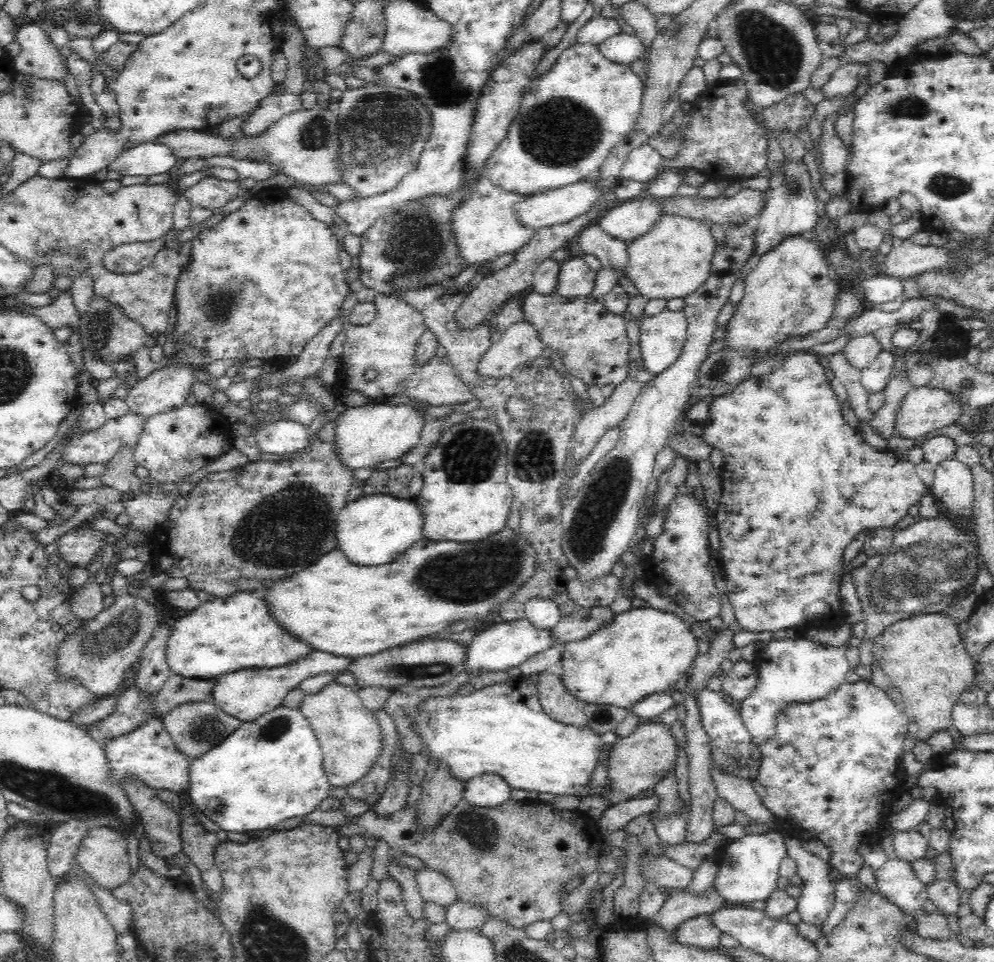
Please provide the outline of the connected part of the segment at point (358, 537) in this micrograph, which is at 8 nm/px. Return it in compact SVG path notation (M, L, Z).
M392 496L360 497L350 501L335 520L335 546L352 563L363 567L396 562L423 536L423 518L414 501Z

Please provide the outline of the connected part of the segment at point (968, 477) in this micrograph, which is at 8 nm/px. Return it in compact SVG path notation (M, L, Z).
M946 458L933 465L932 494L950 515L970 518L972 473L968 465L955 458Z

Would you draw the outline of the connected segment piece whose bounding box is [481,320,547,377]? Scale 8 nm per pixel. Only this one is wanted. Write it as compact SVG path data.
M523 321L503 334L500 342L482 358L483 376L502 377L510 374L518 364L542 356L547 348L532 323Z

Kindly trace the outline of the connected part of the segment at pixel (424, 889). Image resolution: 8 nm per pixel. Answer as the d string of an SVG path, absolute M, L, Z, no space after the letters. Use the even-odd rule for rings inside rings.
M428 868L420 870L416 875L417 888L424 903L446 908L454 906L458 901L453 884L439 872Z

